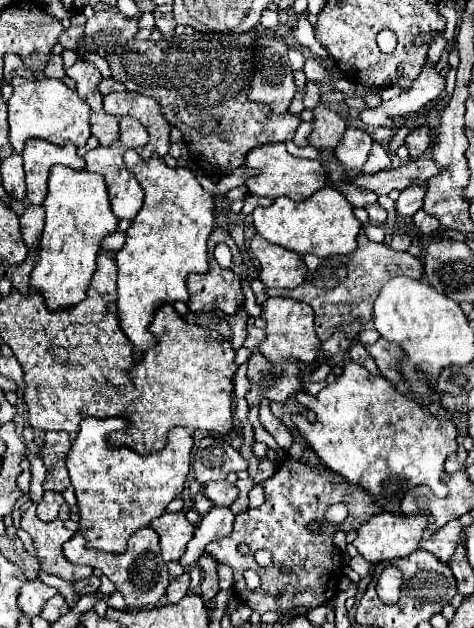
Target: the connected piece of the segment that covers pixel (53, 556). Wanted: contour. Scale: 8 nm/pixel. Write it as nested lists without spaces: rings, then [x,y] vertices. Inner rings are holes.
[[[29,506],[23,512],[21,518],[21,528],[31,536],[33,546],[35,546],[35,556],[39,560],[39,566],[43,572],[59,576],[67,582],[83,580],[93,574],[93,568],[87,566],[77,566],[67,562],[67,558],[61,552],[61,544],[73,538],[73,532],[63,526],[61,520],[53,522],[41,522],[35,516],[35,506]]]

